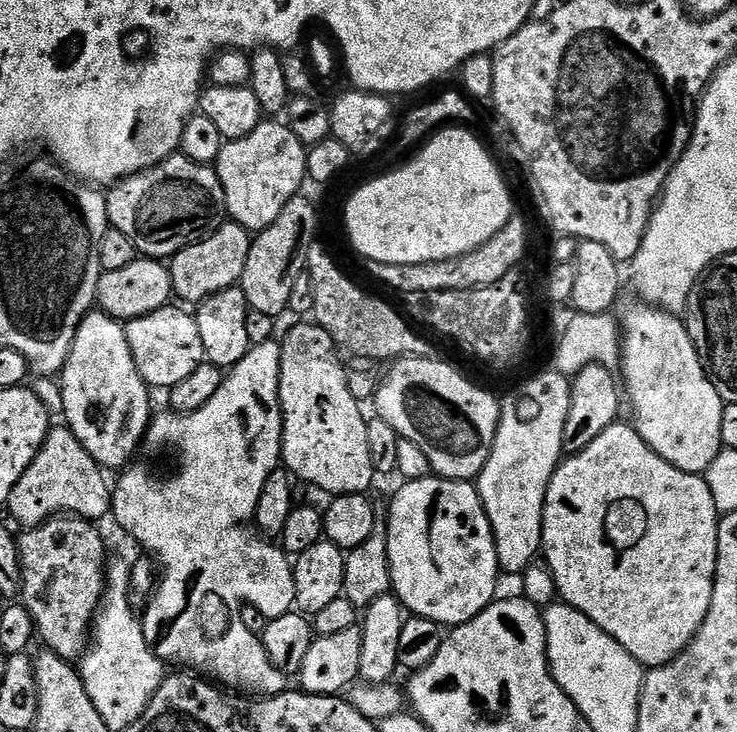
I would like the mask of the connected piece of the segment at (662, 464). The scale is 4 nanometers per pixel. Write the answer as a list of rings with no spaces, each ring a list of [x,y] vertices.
[[[617,422],[602,430],[602,434],[598,434],[598,438],[590,442],[590,446],[561,459],[560,465],[557,466],[544,499],[542,560],[548,571],[552,573],[559,599],[563,603],[586,614],[586,618],[590,618],[602,631],[610,634],[610,638],[614,638],[614,642],[622,645],[639,664],[644,665],[645,669],[660,668],[664,664],[669,664],[690,643],[702,626],[702,622],[708,617],[716,581],[718,530],[721,519],[721,513],[717,512],[714,506],[714,496],[710,494],[710,486],[703,475],[678,470],[670,462],[662,459],[640,437],[640,433],[631,423]]]

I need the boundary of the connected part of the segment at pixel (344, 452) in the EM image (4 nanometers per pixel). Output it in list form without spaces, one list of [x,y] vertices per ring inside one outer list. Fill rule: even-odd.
[[[296,322],[296,325],[288,332],[288,337],[282,340],[280,344],[280,416],[284,419],[284,429],[282,430],[282,442],[280,443],[280,454],[282,464],[285,469],[297,481],[305,480],[308,484],[313,484],[316,488],[321,488],[324,492],[332,492],[336,496],[354,496],[357,494],[367,493],[368,487],[372,484],[374,473],[372,463],[370,462],[370,446],[368,445],[368,420],[362,409],[361,401],[354,398],[349,386],[349,373],[344,372],[344,368],[340,365],[340,360],[336,357],[338,353],[338,345],[332,335],[325,328],[321,328],[315,322]]]

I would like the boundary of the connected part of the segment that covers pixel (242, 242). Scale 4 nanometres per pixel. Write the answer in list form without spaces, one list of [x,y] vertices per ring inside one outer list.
[[[224,222],[219,228],[209,232],[203,240],[186,246],[170,260],[173,293],[177,297],[181,296],[185,305],[196,306],[201,300],[207,300],[222,290],[237,287],[252,241],[253,237],[248,229],[241,224]]]

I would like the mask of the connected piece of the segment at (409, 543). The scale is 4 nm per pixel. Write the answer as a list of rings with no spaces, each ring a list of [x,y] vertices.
[[[430,474],[421,480],[410,480],[401,483],[401,485],[401,488],[396,492],[396,497],[392,500],[392,505],[387,505],[386,508],[386,523],[388,526],[388,569],[390,570],[390,578],[392,579],[391,591],[411,615],[433,620],[441,624],[441,626],[455,626],[457,624],[470,622],[475,616],[482,614],[482,610],[486,610],[488,605],[497,599],[496,579],[502,576],[502,569],[498,562],[498,554],[496,553],[494,534],[492,533],[492,527],[488,521],[486,510],[480,501],[480,491],[476,489],[475,483],[467,480],[445,480],[443,476],[435,474]]]

